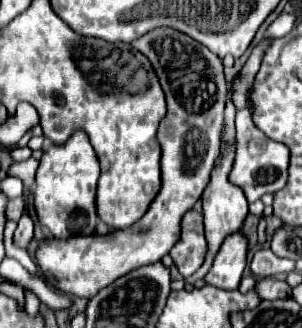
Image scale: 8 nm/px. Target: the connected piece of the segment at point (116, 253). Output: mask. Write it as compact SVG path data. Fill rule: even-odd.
M157 28L131 42L131 46L151 60L167 96L167 116L159 124L159 142L163 148L161 192L149 206L147 214L129 228L113 230L103 236L93 234L67 240L47 238L35 250L37 268L55 290L87 300L93 298L101 288L115 282L119 276L139 266L155 264L171 250L171 246L179 240L179 220L201 198L209 182L213 162L219 156L223 108L227 96L227 84L219 56L173 28Z

